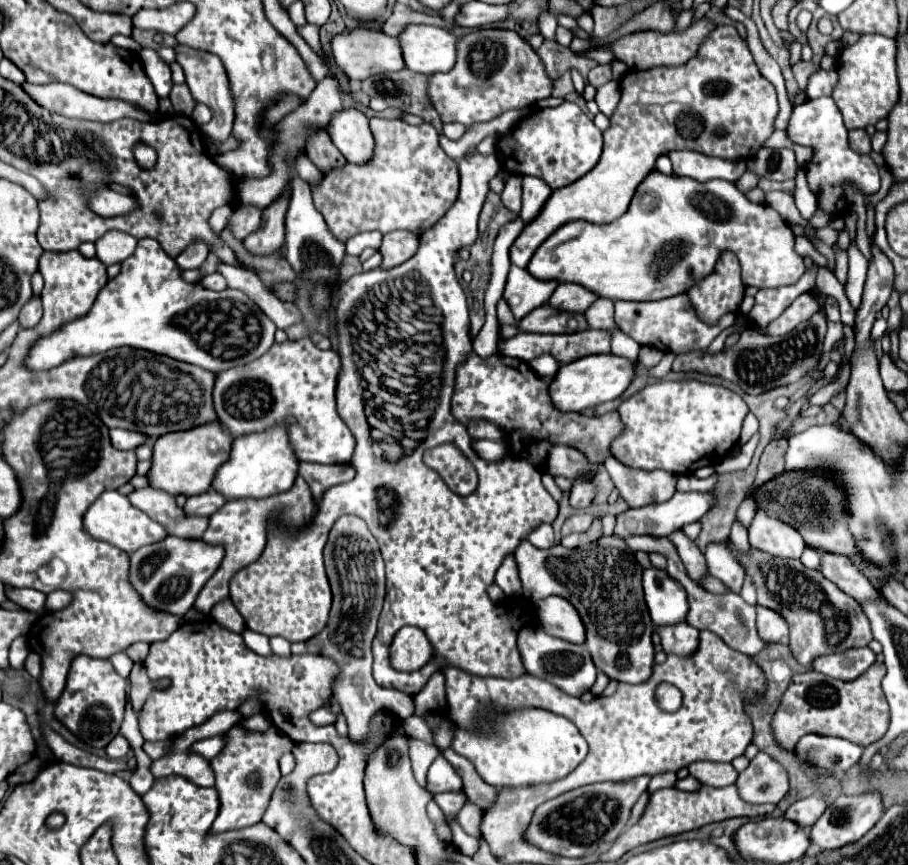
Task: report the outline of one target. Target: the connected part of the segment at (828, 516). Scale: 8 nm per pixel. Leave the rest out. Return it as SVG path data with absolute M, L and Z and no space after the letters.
M783 473L755 491L755 499L771 517L793 525L803 535L805 543L817 551L833 551L841 555L857 553L855 539L847 529L847 513L843 509L845 493L841 493L833 481L821 477L821 473Z

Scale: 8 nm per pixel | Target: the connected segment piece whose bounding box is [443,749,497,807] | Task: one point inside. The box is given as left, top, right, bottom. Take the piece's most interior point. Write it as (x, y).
(477, 791)

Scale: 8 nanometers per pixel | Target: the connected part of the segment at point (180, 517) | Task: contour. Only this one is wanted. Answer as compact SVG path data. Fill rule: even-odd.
M135 489L129 495L129 501L141 509L143 513L147 513L149 517L155 521L159 521L169 535L177 535L177 537L185 537L185 539L201 539L201 535L207 529L207 517L195 517L195 515L187 515L185 509L177 507L175 497L169 495L167 491L161 489Z

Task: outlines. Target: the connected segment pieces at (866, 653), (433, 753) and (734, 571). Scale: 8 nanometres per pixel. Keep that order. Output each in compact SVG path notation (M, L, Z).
M861 647L861 649L847 649L841 655L821 657L813 665L813 669L829 673L831 677L837 679L855 679L863 675L873 663L875 663L875 653L869 647Z
M409 737L409 755L413 763L413 773L423 789L427 787L428 768L439 754L440 751L436 746Z
M711 543L705 551L705 563L709 575L717 577L731 593L739 593L745 581L745 571L741 571L741 565L729 557L729 549L723 543Z

